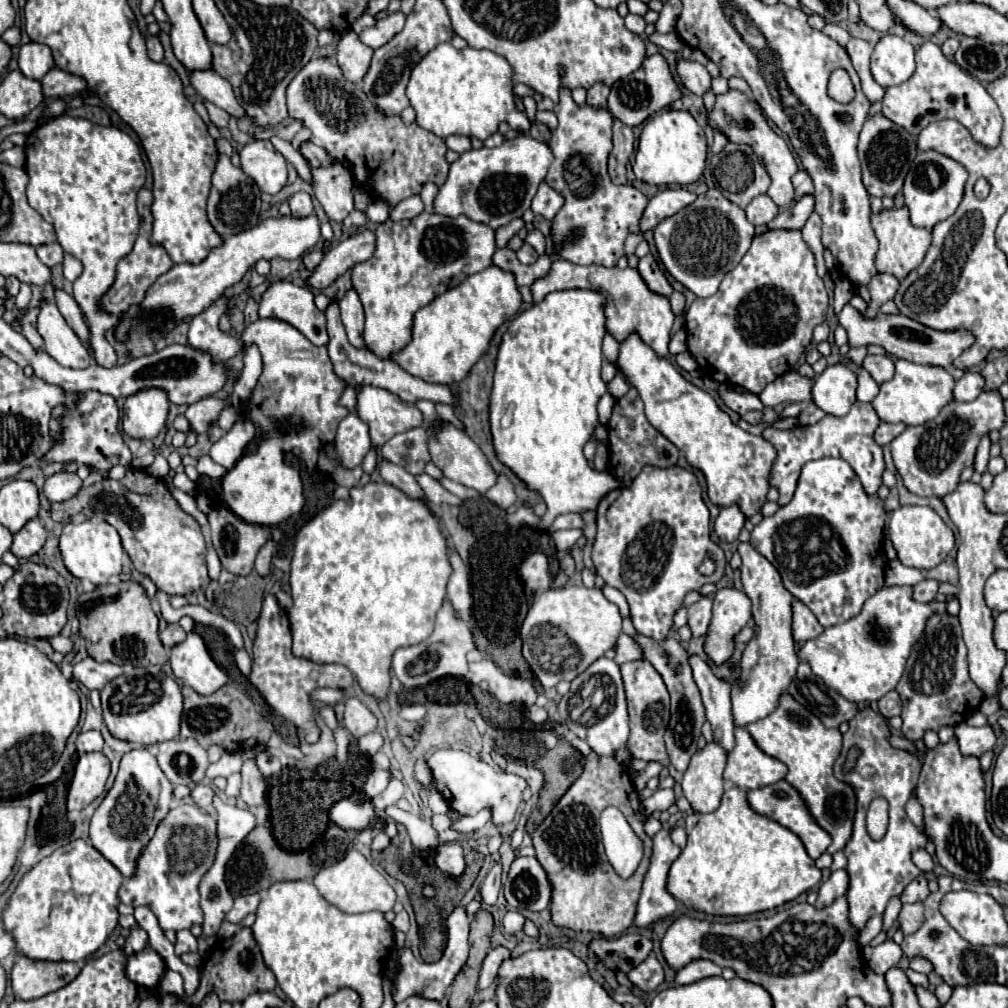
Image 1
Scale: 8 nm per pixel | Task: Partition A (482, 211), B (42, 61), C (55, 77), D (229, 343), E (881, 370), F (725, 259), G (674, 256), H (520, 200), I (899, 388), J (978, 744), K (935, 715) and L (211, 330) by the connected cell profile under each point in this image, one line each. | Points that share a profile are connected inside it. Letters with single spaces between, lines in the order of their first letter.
A H
B
C
D L
E
F G
I
J
K

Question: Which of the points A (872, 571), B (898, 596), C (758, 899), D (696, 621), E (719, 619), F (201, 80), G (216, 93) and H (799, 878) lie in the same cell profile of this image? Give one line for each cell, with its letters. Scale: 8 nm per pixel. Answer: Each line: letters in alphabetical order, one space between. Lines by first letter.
A
B
C H
D
E
F G

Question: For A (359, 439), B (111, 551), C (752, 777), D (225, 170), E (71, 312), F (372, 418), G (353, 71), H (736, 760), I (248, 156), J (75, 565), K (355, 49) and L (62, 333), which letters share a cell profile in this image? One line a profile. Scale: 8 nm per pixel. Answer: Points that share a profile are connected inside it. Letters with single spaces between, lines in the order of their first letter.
A
B J
C H
D
E
F
G K
I
L

